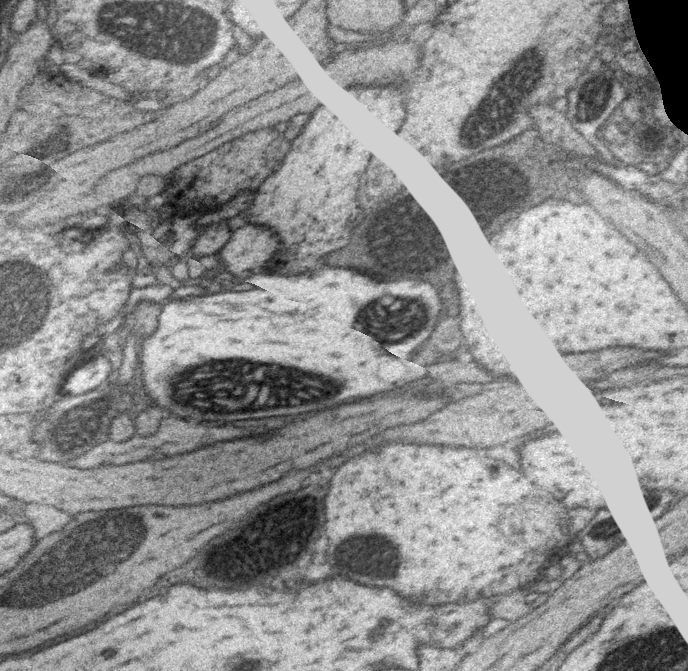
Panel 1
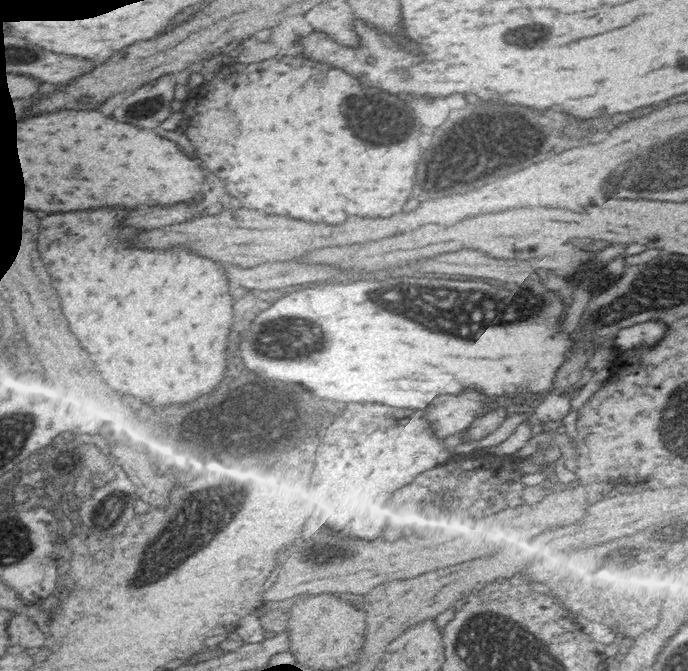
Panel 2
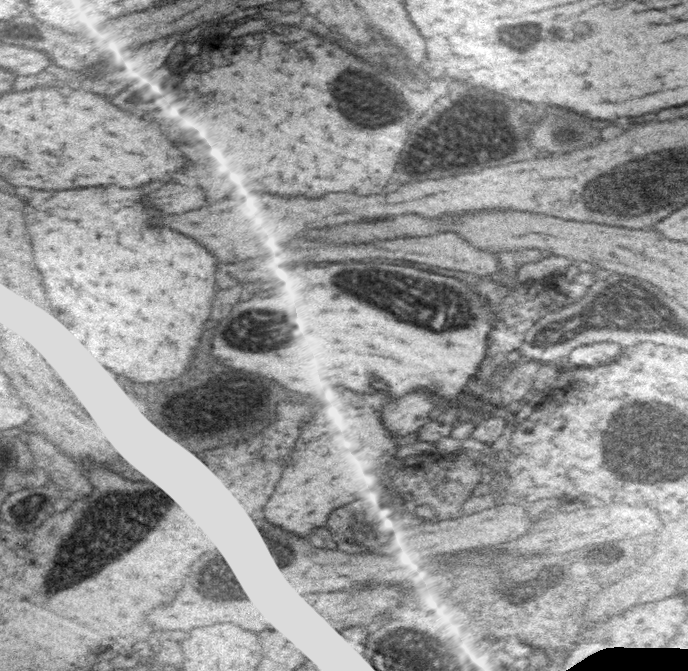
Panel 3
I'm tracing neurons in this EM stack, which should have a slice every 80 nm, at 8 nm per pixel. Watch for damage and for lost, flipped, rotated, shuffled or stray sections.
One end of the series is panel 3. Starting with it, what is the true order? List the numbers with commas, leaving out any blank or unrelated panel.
3, 2, 1

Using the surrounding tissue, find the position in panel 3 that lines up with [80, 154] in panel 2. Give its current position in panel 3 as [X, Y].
[75, 136]

